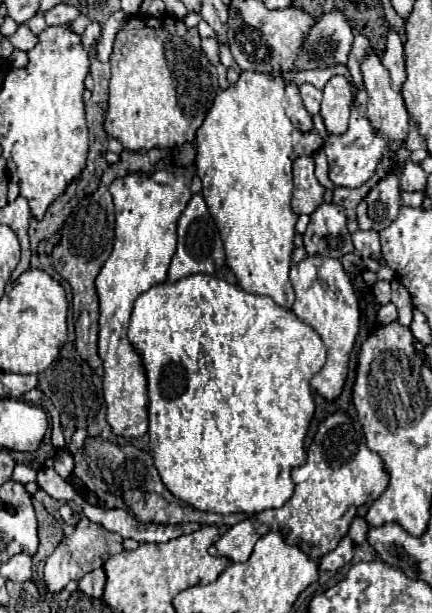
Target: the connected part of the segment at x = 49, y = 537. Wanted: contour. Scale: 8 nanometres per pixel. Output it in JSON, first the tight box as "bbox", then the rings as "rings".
{"bbox":[34,502,62,560],"rings":[[[34,502],[34,510],[36,510],[36,518],[38,518],[38,536],[40,536],[40,548],[34,554],[34,560],[46,560],[54,548],[60,544],[62,540],[62,526],[56,518],[52,518],[52,514],[46,512],[46,508],[40,502]]]}

